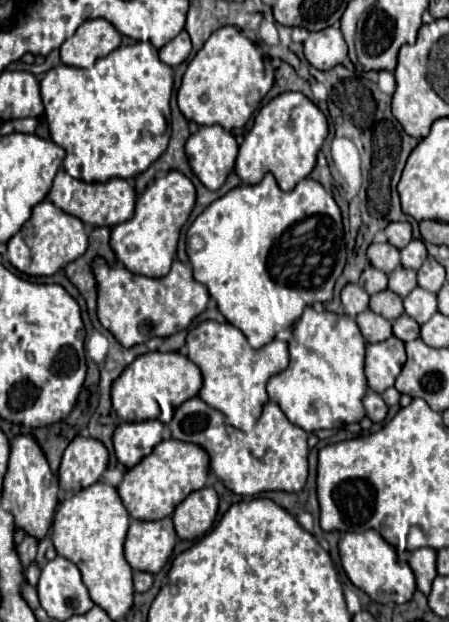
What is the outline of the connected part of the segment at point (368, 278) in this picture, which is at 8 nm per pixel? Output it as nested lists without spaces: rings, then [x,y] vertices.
[[[367,266],[367,270],[363,270],[363,274],[361,274],[357,284],[361,288],[365,288],[369,294],[377,294],[377,292],[387,288],[387,274],[381,272],[375,266]]]

